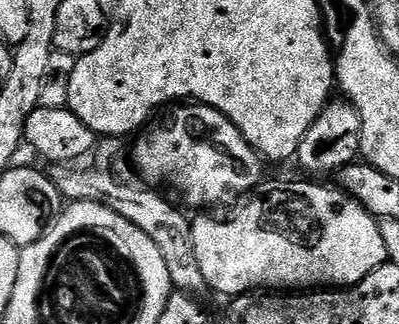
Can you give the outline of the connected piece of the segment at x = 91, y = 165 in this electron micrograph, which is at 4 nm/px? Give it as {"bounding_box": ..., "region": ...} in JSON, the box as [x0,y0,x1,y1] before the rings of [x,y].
{"bounding_box":[49,152,208,295],"region":[[[98,152],[77,155],[77,159],[66,163],[55,163],[50,166],[49,176],[63,196],[64,202],[95,201],[120,213],[133,225],[141,227],[153,243],[157,243],[157,251],[161,251],[161,259],[165,259],[165,267],[169,267],[171,284],[178,292],[200,295],[208,292],[208,277],[201,275],[201,267],[197,263],[197,255],[193,251],[192,218],[186,217],[173,202],[159,194],[158,188],[152,187],[142,180],[122,181],[111,170],[111,161],[107,157],[99,158]]]}

